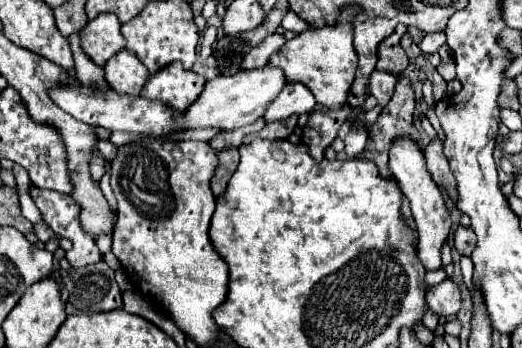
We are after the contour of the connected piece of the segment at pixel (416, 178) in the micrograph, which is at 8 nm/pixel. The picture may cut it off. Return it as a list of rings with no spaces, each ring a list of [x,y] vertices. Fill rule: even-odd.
[[[405,139],[405,143],[393,143],[393,147],[389,151],[389,167],[397,179],[403,195],[411,201],[413,219],[415,219],[417,231],[419,231],[417,255],[423,263],[423,267],[427,271],[441,269],[441,247],[443,247],[445,239],[449,237],[451,217],[445,209],[445,199],[441,195],[441,189],[433,183],[433,179],[425,167],[425,157],[423,157],[421,147],[413,147],[413,143],[409,143],[409,139]]]

